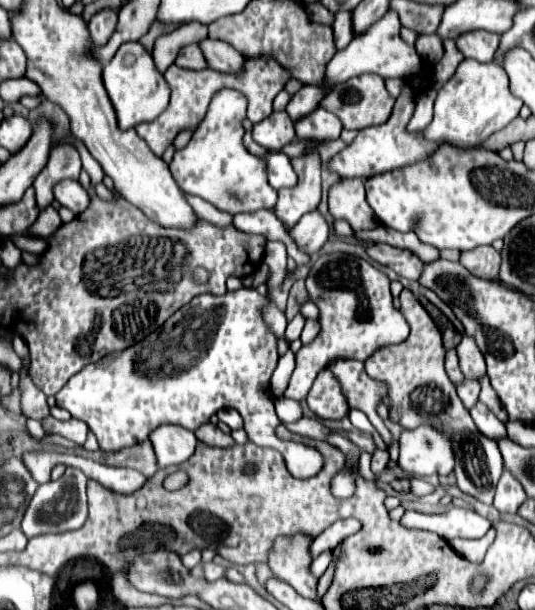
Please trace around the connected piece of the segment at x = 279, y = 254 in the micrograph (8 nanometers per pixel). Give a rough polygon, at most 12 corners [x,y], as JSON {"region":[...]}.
{"region":[[269,241],[263,263],[273,289],[287,275],[287,249],[281,241]]}

